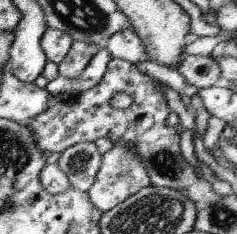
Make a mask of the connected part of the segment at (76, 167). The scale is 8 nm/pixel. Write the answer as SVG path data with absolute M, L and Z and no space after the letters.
M80 142L60 153L57 166L71 189L87 192L100 167L100 154L92 142Z

